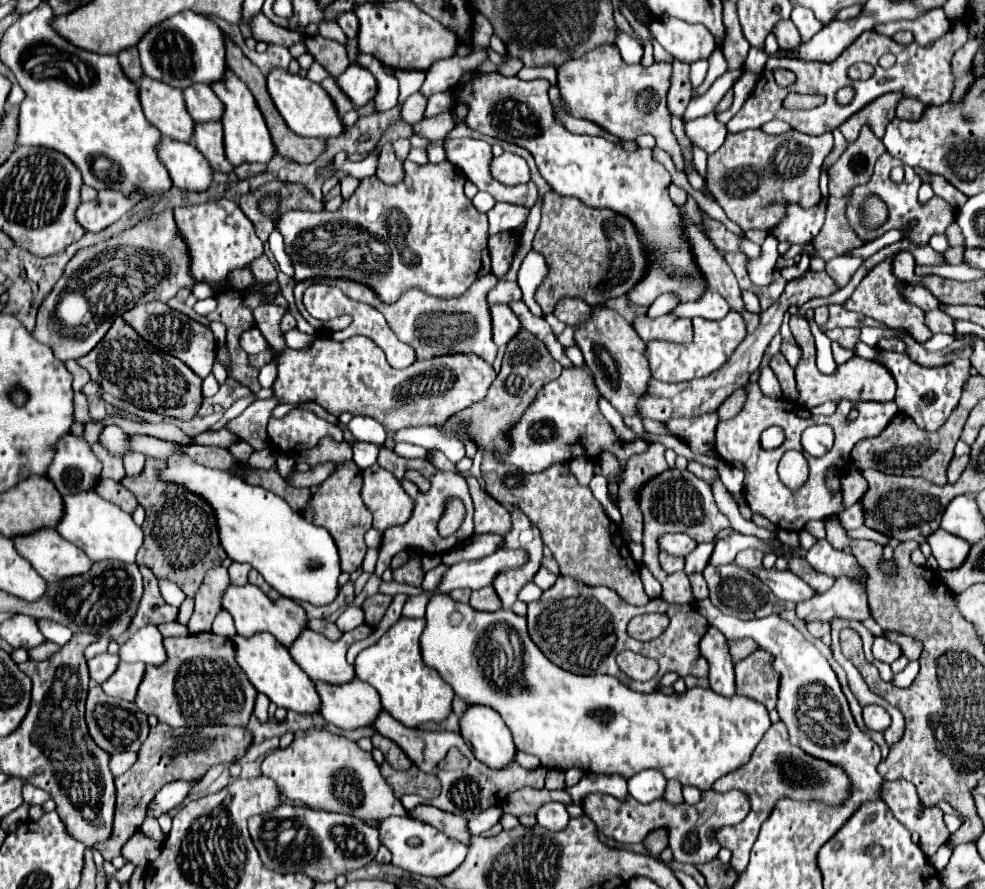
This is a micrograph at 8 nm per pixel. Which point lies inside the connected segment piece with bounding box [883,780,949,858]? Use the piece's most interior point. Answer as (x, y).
(900, 796)

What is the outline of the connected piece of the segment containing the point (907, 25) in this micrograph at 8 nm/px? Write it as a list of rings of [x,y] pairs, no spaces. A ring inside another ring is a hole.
[[[935,8],[927,14],[923,14],[917,20],[899,20],[899,22],[891,22],[891,24],[883,24],[879,28],[875,28],[879,34],[885,36],[893,36],[899,30],[911,30],[915,36],[915,42],[921,46],[927,46],[931,42],[935,42],[937,38],[941,38],[943,34],[947,34],[951,28],[951,22],[947,20],[947,16],[943,14],[941,8]]]

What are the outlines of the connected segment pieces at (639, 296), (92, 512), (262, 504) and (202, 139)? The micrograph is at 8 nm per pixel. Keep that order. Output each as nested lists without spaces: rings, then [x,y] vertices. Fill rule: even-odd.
[[[485,74],[485,76],[471,80],[465,88],[471,88],[469,92],[465,92],[465,100],[471,100],[471,110],[469,110],[465,122],[473,130],[477,130],[485,136],[493,136],[493,138],[513,142],[513,144],[527,148],[535,156],[541,176],[547,180],[547,184],[559,196],[573,196],[591,208],[607,208],[607,210],[623,214],[625,218],[631,220],[631,224],[635,226],[635,230],[645,246],[645,254],[647,254],[649,262],[647,262],[647,270],[645,270],[643,278],[627,292],[629,302],[649,308],[657,296],[675,294],[679,298],[679,304],[683,304],[687,300],[695,302],[707,292],[707,280],[695,262],[695,254],[693,254],[691,242],[685,232],[683,210],[679,206],[675,206],[667,194],[667,188],[671,184],[669,172],[659,162],[651,160],[651,150],[639,148],[637,152],[625,152],[621,146],[607,142],[605,138],[577,136],[573,132],[569,132],[565,128],[565,124],[555,118],[553,102],[547,96],[547,90],[549,90],[547,80],[539,80],[539,78],[537,80],[519,80],[519,78],[507,78],[501,74]]]
[[[95,490],[79,492],[75,496],[63,496],[65,514],[59,522],[59,534],[71,544],[79,546],[93,562],[119,560],[123,564],[135,564],[135,554],[143,544],[143,530],[133,522],[133,516],[103,500]]]
[[[175,454],[175,456],[167,458],[167,468],[161,472],[161,478],[167,482],[173,480],[181,486],[187,486],[187,488],[191,488],[191,492],[209,500],[209,504],[215,508],[215,514],[219,516],[219,538],[221,538],[221,544],[223,544],[227,556],[233,562],[251,564],[281,596],[291,598],[291,600],[309,602],[313,606],[327,606],[337,598],[337,594],[339,594],[337,580],[341,574],[341,566],[339,566],[337,546],[335,546],[331,534],[325,528],[307,522],[299,512],[293,512],[283,498],[279,498],[277,494],[273,494],[265,488],[249,486],[239,476],[231,476],[229,472],[205,468],[183,454]]]
[[[207,122],[195,126],[193,142],[197,150],[209,160],[213,170],[217,172],[233,172],[233,164],[227,162],[225,146],[223,146],[223,124],[221,122]]]

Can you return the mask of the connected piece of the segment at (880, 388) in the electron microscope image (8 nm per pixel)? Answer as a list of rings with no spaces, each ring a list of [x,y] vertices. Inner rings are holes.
[[[791,314],[791,332],[797,340],[797,344],[803,350],[803,356],[799,360],[797,366],[797,392],[799,392],[799,404],[804,408],[811,410],[825,402],[841,402],[841,400],[851,400],[851,402],[889,402],[895,398],[895,380],[891,376],[891,372],[883,366],[883,364],[875,364],[871,360],[863,360],[859,356],[853,356],[851,360],[847,360],[845,364],[841,364],[835,374],[827,376],[821,374],[815,366],[815,340],[813,334],[809,330],[809,324],[803,316],[799,314]]]

